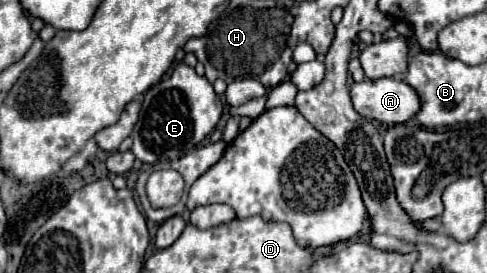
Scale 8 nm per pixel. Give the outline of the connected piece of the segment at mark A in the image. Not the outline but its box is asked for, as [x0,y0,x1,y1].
[350,78,422,124]

